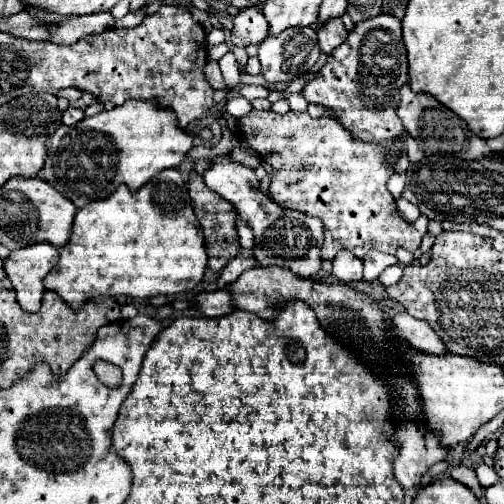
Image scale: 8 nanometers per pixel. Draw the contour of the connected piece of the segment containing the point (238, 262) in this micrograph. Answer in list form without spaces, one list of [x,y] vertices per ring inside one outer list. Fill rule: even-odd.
[[[240,250],[240,254],[230,260],[230,264],[222,270],[220,278],[216,280],[218,288],[226,288],[228,284],[232,284],[234,280],[238,280],[238,276],[244,272],[244,270],[250,270],[256,266],[256,258],[250,254],[250,250]]]

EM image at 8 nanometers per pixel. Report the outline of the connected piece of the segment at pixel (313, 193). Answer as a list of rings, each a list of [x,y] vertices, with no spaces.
[[[250,110],[238,120],[236,134],[246,142],[246,148],[260,154],[264,162],[272,166],[270,192],[282,208],[298,210],[308,216],[316,216],[324,224],[324,244],[320,248],[322,260],[334,260],[340,250],[350,250],[354,256],[364,258],[368,250],[396,254],[398,248],[410,252],[420,248],[422,234],[396,210],[396,202],[386,188],[388,178],[394,174],[394,164],[386,162],[386,152],[368,142],[354,140],[340,122],[332,118],[310,118],[308,112],[276,114],[272,110]]]

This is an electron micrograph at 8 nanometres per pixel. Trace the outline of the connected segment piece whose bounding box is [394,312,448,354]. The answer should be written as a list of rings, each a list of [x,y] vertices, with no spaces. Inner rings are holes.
[[[400,312],[394,316],[394,326],[398,328],[400,336],[410,342],[412,348],[426,352],[426,354],[446,354],[446,346],[440,336],[418,318],[412,318],[408,312]]]

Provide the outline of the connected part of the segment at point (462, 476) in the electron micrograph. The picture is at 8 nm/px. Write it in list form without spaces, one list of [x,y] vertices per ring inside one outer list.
[[[454,466],[454,468],[450,470],[450,476],[452,476],[454,480],[466,484],[476,496],[480,496],[480,482],[478,482],[476,472],[474,472],[472,468],[468,468],[468,466]]]

